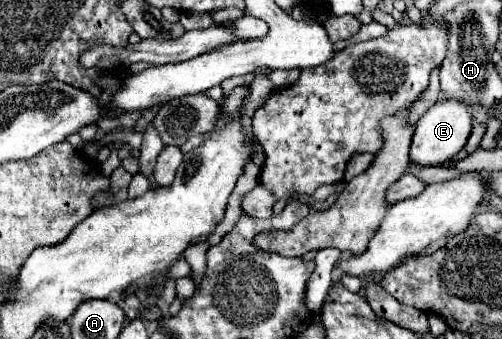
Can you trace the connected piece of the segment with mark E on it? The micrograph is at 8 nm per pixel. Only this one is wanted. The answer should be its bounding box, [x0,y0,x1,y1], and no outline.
[411,99,473,167]

